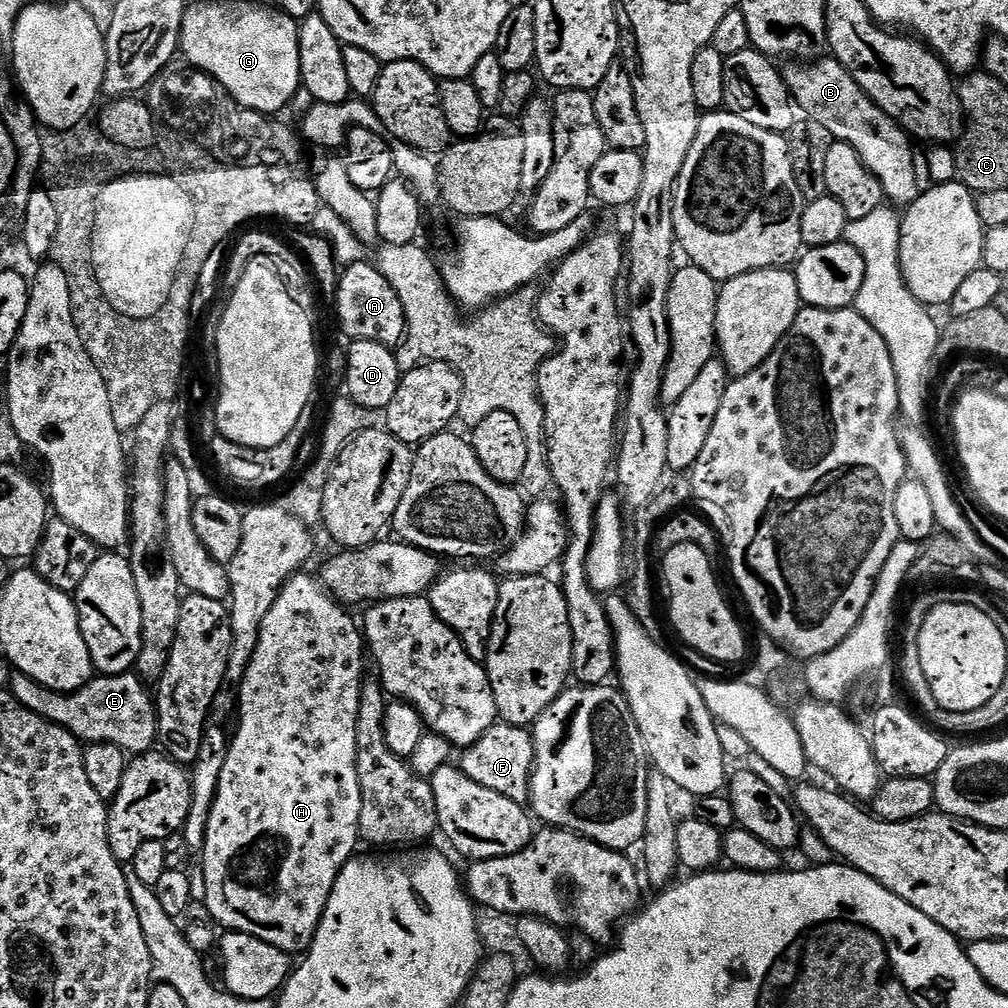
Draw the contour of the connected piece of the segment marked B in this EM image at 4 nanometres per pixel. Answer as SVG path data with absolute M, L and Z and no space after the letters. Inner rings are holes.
M821 58L815 61L814 66L808 62L792 62L787 66L789 68L787 69L785 67L782 72L784 83L788 85L788 91L792 93L792 99L798 105L799 111L801 113L809 112L807 115L811 117L811 119L817 120L817 122L819 122L819 124L822 126L826 126L826 130L830 130L833 141L850 145L853 150L860 155L860 160L864 163L864 165L867 166L870 171L872 171L874 178L878 178L878 182L884 187L885 197L887 197L887 199L891 201L893 205L907 206L914 203L914 201L920 197L922 185L920 185L919 178L916 177L916 152L914 149L912 149L913 141L910 139L908 133L905 132L904 127L902 127L901 124L890 114L886 114L884 111L882 111L882 109L875 102L873 102L872 99L865 94L865 92L863 92L863 90L858 86L858 82L855 80L855 78L853 78L852 73L849 72L847 68L841 66L839 60L835 58Z

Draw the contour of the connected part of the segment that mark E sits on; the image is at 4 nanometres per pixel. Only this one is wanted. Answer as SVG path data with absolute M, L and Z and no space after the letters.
M13 671L10 681L10 691L16 697L16 701L26 710L54 722L58 726L75 736L81 742L88 744L113 744L129 754L151 752L158 744L158 715L156 713L156 701L153 693L148 693L149 685L137 675L135 671L123 672L121 676L101 676L89 680L86 686L82 686L76 692L55 692L30 678L26 674Z

